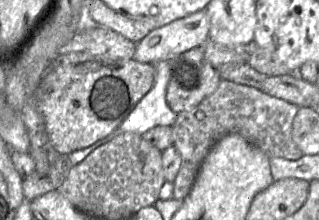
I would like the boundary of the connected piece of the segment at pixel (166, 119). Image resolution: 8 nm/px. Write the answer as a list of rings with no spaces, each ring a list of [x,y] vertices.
[[[169,61],[151,63],[156,69],[156,81],[151,90],[137,103],[131,113],[110,135],[91,146],[67,155],[72,166],[81,163],[90,153],[114,137],[132,132],[142,135],[156,126],[173,126],[177,115],[166,101],[167,85],[170,78]]]

